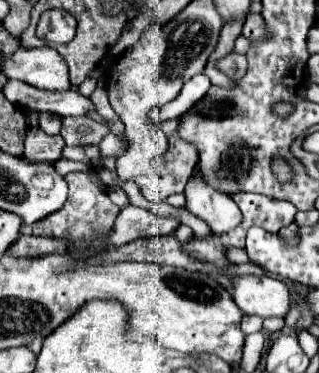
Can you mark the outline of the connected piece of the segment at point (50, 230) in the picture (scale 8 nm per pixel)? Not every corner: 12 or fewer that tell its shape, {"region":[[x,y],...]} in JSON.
{"region":[[86,172],[66,176],[62,210],[22,234],[98,242],[120,208]]}

